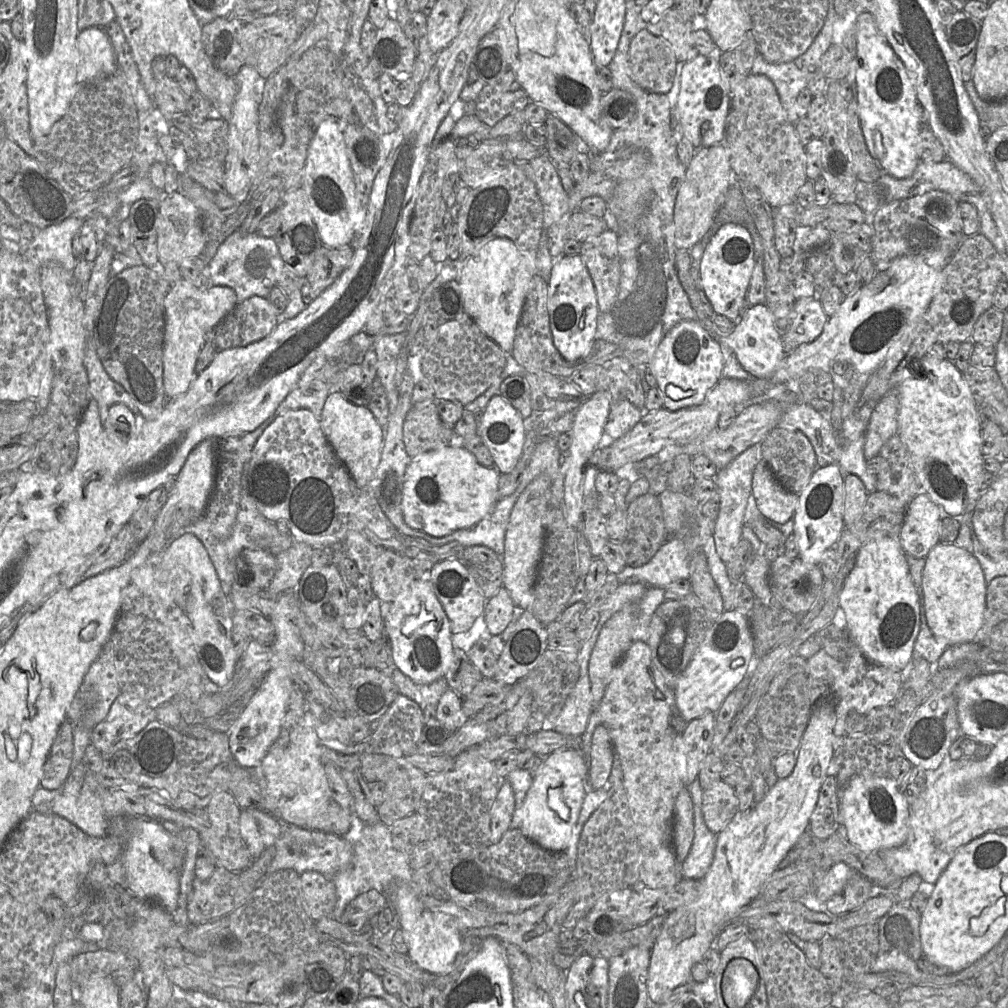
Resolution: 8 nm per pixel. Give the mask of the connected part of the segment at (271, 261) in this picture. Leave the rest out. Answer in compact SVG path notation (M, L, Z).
M235 231L218 247L209 264L209 273L214 286L230 287L240 303L252 296L267 298L272 288L278 285L284 264L274 238Z

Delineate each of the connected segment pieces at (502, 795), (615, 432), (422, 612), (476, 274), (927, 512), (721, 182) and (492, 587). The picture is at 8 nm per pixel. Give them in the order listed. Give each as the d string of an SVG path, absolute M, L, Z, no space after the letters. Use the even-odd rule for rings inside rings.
M502 780L500 791L491 809L491 842L499 842L504 833L511 828L516 807L515 794L511 784Z
M626 398L612 403L604 426L604 437L611 443L620 439L640 421L644 412Z
M417 578L390 603L384 631L390 640L396 669L413 682L430 684L443 678L452 666L454 648L450 622L428 580Z
M496 238L484 245L465 262L461 271L464 312L507 355L512 351L523 305L536 274L535 251L521 250L507 238Z
M925 492L908 503L899 541L906 554L926 558L940 542L939 506Z
M723 143L696 150L686 167L685 177L675 203L674 225L677 250L690 250L705 237L733 182L734 175Z
M486 546L465 547L463 561L486 599L503 586L503 559Z

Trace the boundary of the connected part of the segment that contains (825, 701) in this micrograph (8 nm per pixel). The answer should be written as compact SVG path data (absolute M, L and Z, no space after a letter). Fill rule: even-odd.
M827 696L822 698L818 703L815 704L812 709L812 713L810 715L806 730L803 734L800 746L796 752L796 765L792 771L792 773L784 778L779 779L773 784L768 791L766 792L763 799L755 804L751 809L745 812L738 812L733 819L727 824L727 826L717 834L716 838L716 847L713 862L706 873L706 875L700 881L700 894L695 901L692 903L679 906L673 911L669 912L666 915L665 923L662 927L662 930L657 937L655 944L651 950L651 958L650 958L650 967L649 967L649 976L648 976L648 995L652 1005L660 1004L669 994L676 989L677 987L685 984L686 982L691 980L691 970L695 963L702 961L705 953L714 946L715 940L719 933L725 928L726 924L740 911L742 911L745 907L747 907L754 899L758 898L761 888L765 884L765 882L770 878L770 876L778 869L778 866L782 859L788 854L788 852L793 848L795 843L797 842L800 835L808 828L809 819L811 814L815 808L815 805L818 800L819 791L823 781L828 776L828 768L830 762L834 755L835 744L836 741L841 740L842 738L836 738L834 735L834 726L836 722L835 712L830 700L830 697Z

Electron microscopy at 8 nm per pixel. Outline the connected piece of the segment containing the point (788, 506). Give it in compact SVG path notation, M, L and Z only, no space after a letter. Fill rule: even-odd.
M763 460L754 469L752 488L764 517L778 523L793 518L798 502L797 494L783 488Z

